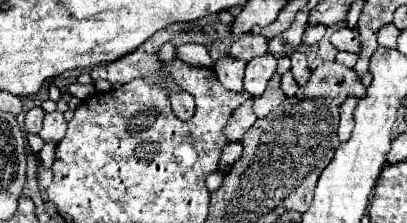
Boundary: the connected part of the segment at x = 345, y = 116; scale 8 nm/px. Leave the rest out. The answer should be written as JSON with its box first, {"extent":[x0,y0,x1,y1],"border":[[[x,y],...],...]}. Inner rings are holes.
{"extent":[338,95,358,141],"border":[[[348,95],[348,99],[346,99],[344,105],[342,105],[342,111],[340,111],[340,125],[338,125],[338,137],[340,137],[340,141],[350,139],[350,135],[352,135],[356,101],[358,101],[358,99],[356,99],[354,95]]]}

